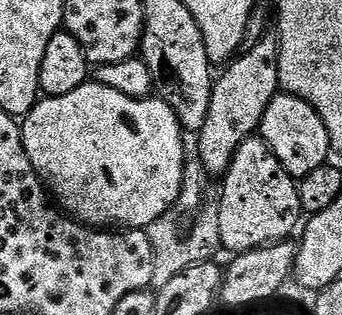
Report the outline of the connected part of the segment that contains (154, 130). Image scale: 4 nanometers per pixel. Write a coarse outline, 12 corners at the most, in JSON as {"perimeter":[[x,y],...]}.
{"perimeter":[[96,80],[20,123],[56,205],[145,230],[185,138],[156,96]]}

